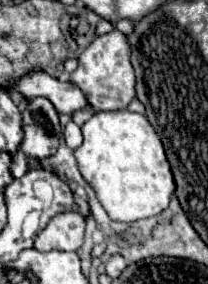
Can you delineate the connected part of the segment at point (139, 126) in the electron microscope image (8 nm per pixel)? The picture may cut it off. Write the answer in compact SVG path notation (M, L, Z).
M128 109L94 113L82 127L84 141L74 149L78 169L114 221L138 221L158 215L174 195L174 177L160 137L148 119Z

